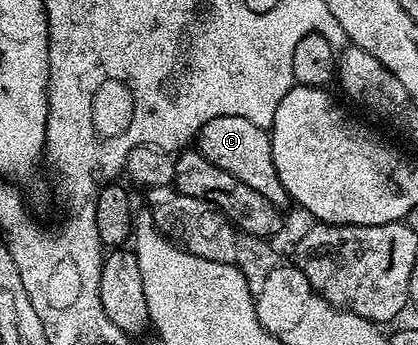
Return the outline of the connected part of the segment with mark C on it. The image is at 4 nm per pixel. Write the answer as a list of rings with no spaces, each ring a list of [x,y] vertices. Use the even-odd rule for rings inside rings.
[[[237,116],[210,118],[210,122],[206,122],[206,126],[202,126],[202,130],[197,134],[194,148],[195,151],[202,154],[202,158],[206,158],[206,162],[212,162],[214,166],[226,170],[226,174],[234,174],[234,178],[238,178],[238,182],[246,182],[246,186],[250,186],[250,190],[258,190],[258,194],[262,194],[262,198],[269,200],[275,208],[283,209],[289,203],[288,191],[282,186],[272,165],[271,135],[265,129],[254,126],[254,122]]]

